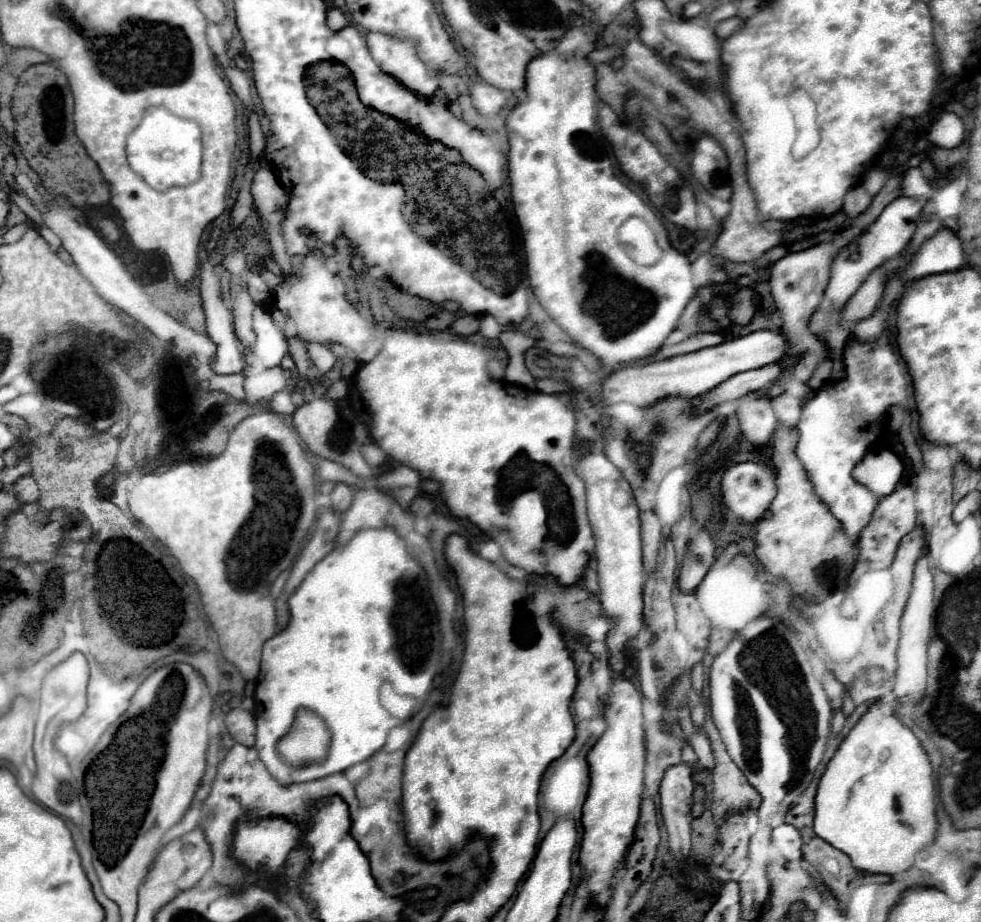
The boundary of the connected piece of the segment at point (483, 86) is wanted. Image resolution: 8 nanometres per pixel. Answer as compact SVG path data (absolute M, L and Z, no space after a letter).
M475 83L471 89L471 99L481 115L497 115L499 109L505 105L507 95L487 83Z

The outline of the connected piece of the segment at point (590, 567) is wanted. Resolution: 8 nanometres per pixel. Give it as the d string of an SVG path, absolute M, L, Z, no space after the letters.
M591 557L589 563L587 563L587 569L585 569L585 587L589 591L597 591L599 589L599 583L597 583L597 559Z

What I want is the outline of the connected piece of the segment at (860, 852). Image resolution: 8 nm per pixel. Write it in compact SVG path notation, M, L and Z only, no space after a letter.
M875 701L845 735L827 763L815 793L813 833L843 851L851 859L853 869L873 875L897 875L907 871L917 857L925 857L925 849L935 841L935 831L935 781L929 755L919 737L897 717L895 703Z

